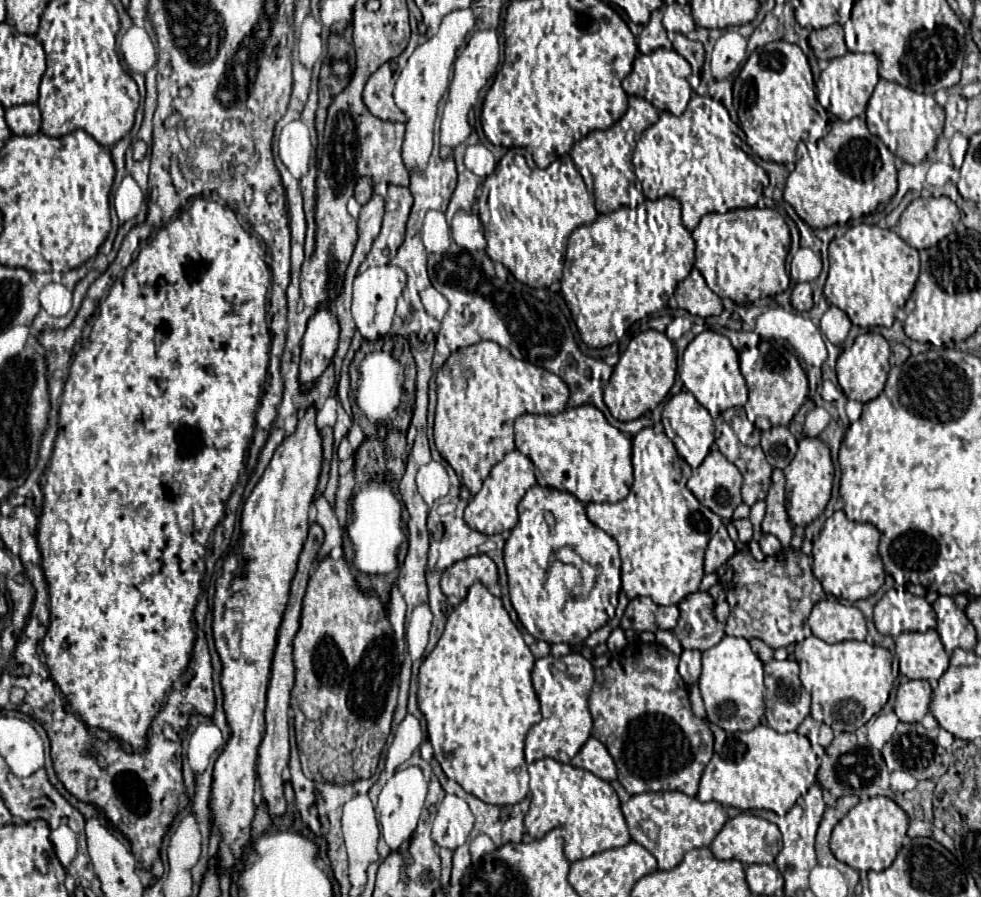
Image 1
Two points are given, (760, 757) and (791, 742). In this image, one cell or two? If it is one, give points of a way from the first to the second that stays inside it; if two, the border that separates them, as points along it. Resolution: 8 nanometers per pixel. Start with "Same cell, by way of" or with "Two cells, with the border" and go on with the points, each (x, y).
Same cell, by way of (783, 754)

